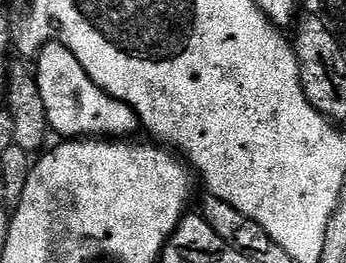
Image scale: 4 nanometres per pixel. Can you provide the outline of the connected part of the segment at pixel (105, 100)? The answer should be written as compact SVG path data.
M50 41L39 50L33 74L45 103L50 132L54 136L56 133L59 139L127 139L132 136L130 133L140 132L139 116L112 94L101 91L101 87L89 79L85 67L77 63L77 55L73 55L69 47Z

